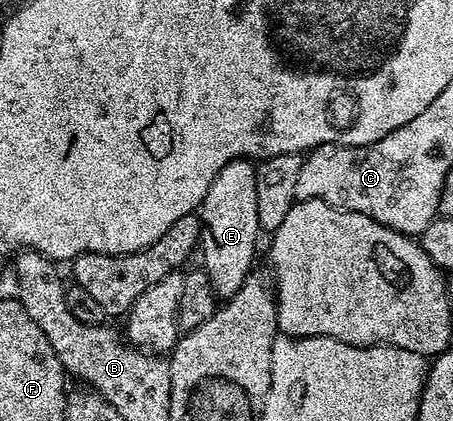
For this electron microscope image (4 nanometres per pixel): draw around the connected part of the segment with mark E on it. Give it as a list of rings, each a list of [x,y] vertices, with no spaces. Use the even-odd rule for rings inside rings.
[[[242,158],[226,164],[226,168],[214,176],[214,184],[210,184],[206,192],[198,217],[202,223],[202,268],[210,276],[217,299],[227,300],[242,288],[246,276],[257,265],[256,241],[262,237],[262,231],[258,220],[256,166]]]

